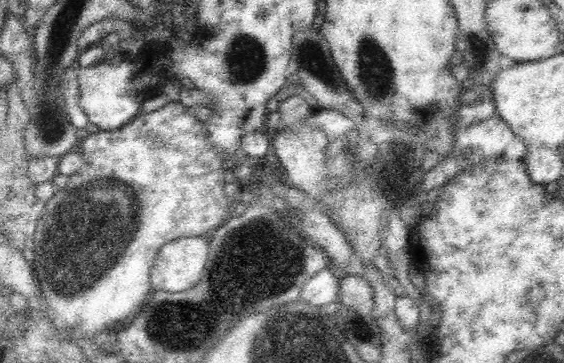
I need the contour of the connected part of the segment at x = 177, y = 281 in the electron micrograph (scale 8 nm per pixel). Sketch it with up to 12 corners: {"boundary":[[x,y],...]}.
{"boundary":[[209,240],[164,244],[152,290],[185,292],[201,280]]}

